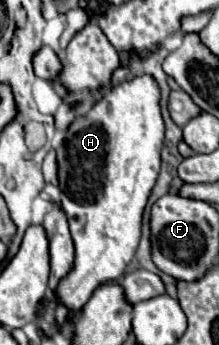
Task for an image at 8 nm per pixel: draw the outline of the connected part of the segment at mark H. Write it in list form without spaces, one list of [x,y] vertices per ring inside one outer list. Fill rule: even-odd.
[[[145,75],[145,77],[135,77],[133,81],[125,81],[121,83],[119,87],[113,87],[109,93],[105,93],[105,97],[101,101],[97,101],[87,113],[83,113],[81,117],[77,117],[73,121],[73,125],[69,127],[67,131],[67,137],[65,137],[65,147],[67,147],[67,161],[69,161],[69,167],[65,167],[63,171],[59,171],[59,185],[63,187],[61,191],[61,207],[65,209],[67,213],[67,219],[69,219],[69,227],[71,227],[71,235],[73,235],[73,243],[75,243],[75,261],[73,261],[73,267],[71,271],[59,281],[57,289],[53,291],[53,301],[55,303],[61,303],[69,309],[69,321],[73,321],[73,317],[83,309],[83,305],[89,301],[91,293],[101,287],[103,283],[111,283],[111,281],[117,281],[119,277],[123,277],[127,265],[133,261],[135,257],[135,251],[137,251],[137,245],[139,245],[139,237],[141,237],[141,219],[143,219],[143,209],[147,205],[147,199],[149,199],[149,193],[157,181],[157,175],[159,175],[159,167],[161,167],[161,147],[163,147],[163,137],[165,137],[165,125],[163,125],[163,119],[161,119],[161,109],[159,109],[159,87],[155,83],[155,79],[151,75]]]

